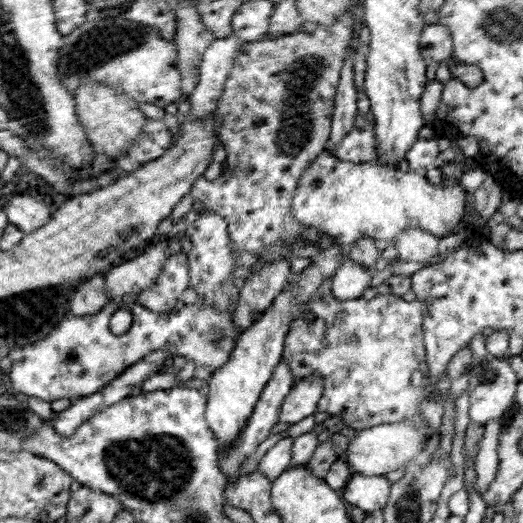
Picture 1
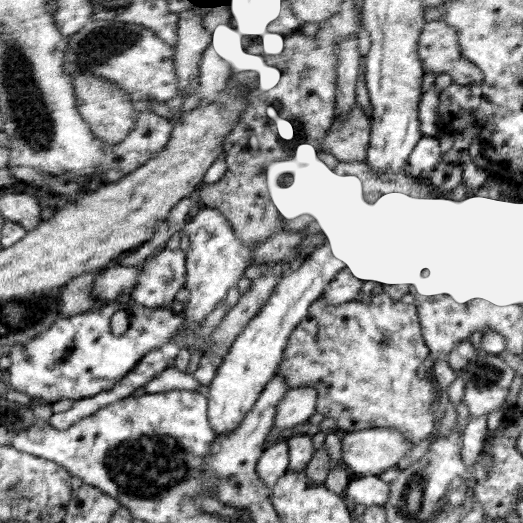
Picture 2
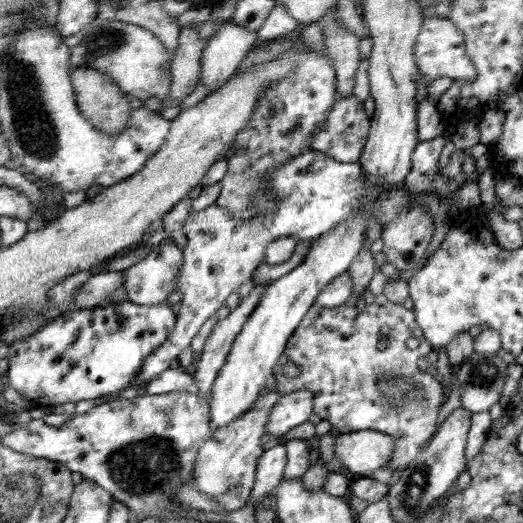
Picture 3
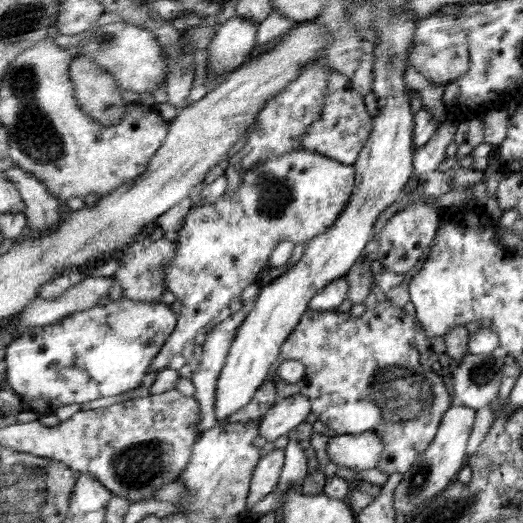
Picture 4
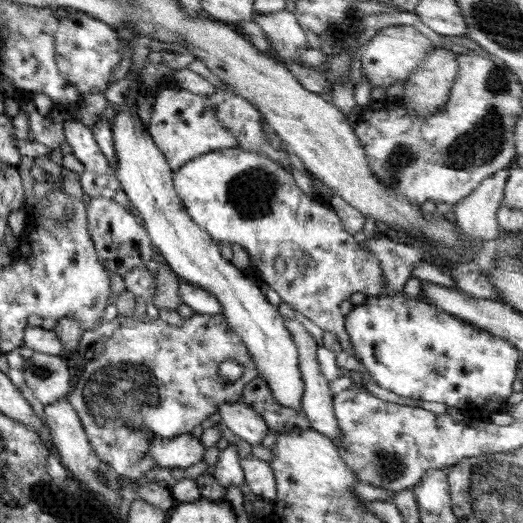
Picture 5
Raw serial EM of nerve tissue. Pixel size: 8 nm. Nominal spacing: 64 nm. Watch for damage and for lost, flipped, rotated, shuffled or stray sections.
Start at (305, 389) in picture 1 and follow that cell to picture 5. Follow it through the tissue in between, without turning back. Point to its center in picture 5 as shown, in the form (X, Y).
(245, 425)

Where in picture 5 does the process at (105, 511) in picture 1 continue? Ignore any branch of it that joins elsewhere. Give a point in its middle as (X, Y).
(431, 494)

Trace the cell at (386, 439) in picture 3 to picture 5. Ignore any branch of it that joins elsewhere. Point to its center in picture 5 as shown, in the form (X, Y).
(183, 451)

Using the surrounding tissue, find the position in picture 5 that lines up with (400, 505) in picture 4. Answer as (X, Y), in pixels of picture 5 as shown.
(122, 505)

